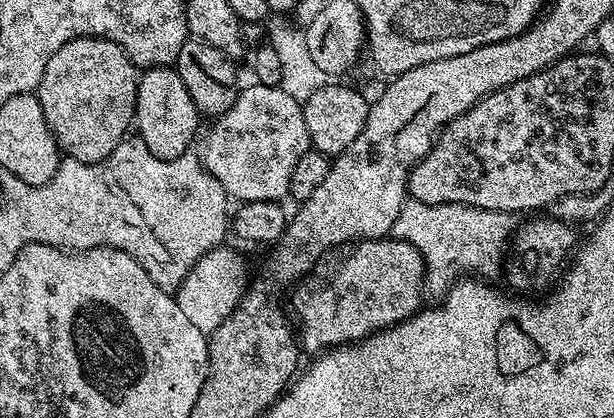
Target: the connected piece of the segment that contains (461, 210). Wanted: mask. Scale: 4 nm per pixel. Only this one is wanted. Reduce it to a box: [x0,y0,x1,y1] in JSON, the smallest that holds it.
[392,199,519,295]

